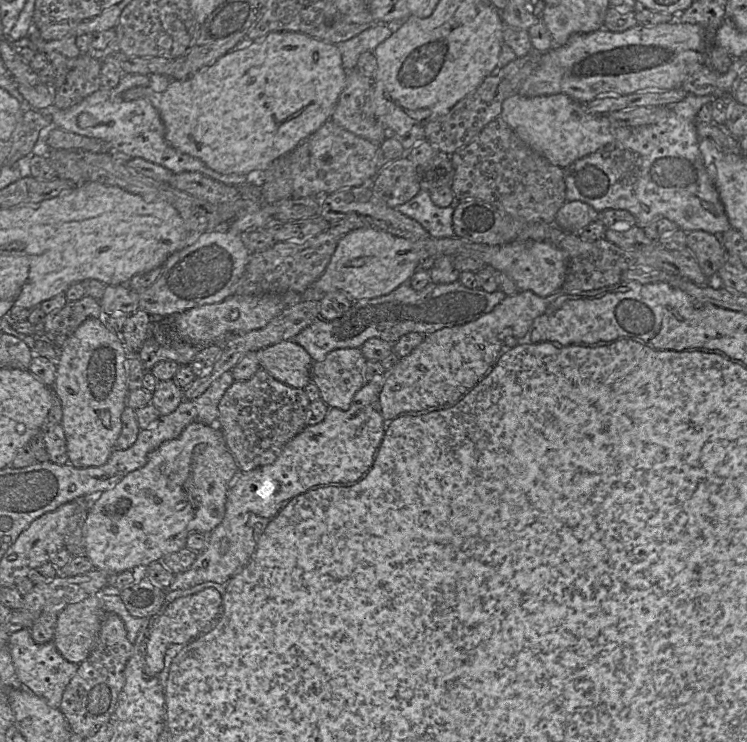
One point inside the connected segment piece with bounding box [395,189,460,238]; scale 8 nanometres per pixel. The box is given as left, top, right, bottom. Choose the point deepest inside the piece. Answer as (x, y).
(437, 221)

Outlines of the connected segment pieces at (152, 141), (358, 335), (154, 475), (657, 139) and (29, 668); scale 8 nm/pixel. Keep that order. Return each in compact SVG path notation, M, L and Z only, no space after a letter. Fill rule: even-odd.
M123 73L117 86L111 89L100 88L98 91L84 98L80 103L67 109L58 109L51 105L49 119L52 127L57 127L67 132L89 138L96 138L106 142L110 150L125 159L142 158L158 164L172 171L174 174L182 172L199 172L215 181L225 185L243 185L257 180L258 172L243 174L220 174L209 168L202 160L182 153L173 148L165 139L165 126L160 118L157 109L147 98L125 101L122 98L123 92L137 86L150 86L155 92L162 91L170 79L165 75L142 75ZM82 113L89 113L97 120L93 127L81 128L78 125L78 116Z
M460 281L449 284L429 282L422 290L414 290L405 282L389 294L355 301L349 311L341 318L325 321L321 317L294 337L314 362L322 361L326 355L340 348L361 348L371 338L380 338L395 344L402 336L416 332L430 335L436 331L462 325L491 312L505 299L501 291L489 293L481 288L470 289Z
M200 422L189 424L179 437L163 442L152 451L144 467L130 472L112 489L94 497L83 526L86 556L95 569L111 577L147 567L151 562L186 547L190 534L210 533L222 522L229 488L238 475L239 467L219 426Z
M688 93L687 96L680 102L677 102L671 106L649 106L649 107L669 107L669 116L665 119L665 121L660 121L656 124L647 125L647 126L639 126L639 127L622 127L615 129L615 139L597 150L594 153L591 153L574 163L572 163L564 170L564 180L566 185L566 202L572 201L580 201L590 205L593 209L597 212L606 210L606 209L617 209L617 210L627 210L630 212L637 221L637 225L641 228L645 228L646 226L650 225L654 220L660 218L666 218L670 221L674 222L679 229L685 232L691 231L705 231L710 234L714 234L716 236L722 235L724 232L729 230L731 227L729 219L727 217L725 207L720 200L719 193L713 181L713 178L708 173L703 157L699 150L699 137L697 134L696 129L696 119L699 110L702 108L703 105L707 103L712 103L715 99L714 96L697 96L691 93Z
M28 628L10 634L8 644L17 677L23 688L44 699L50 707L59 709L64 691L75 676L78 664L67 661L57 650L54 641L36 643Z

